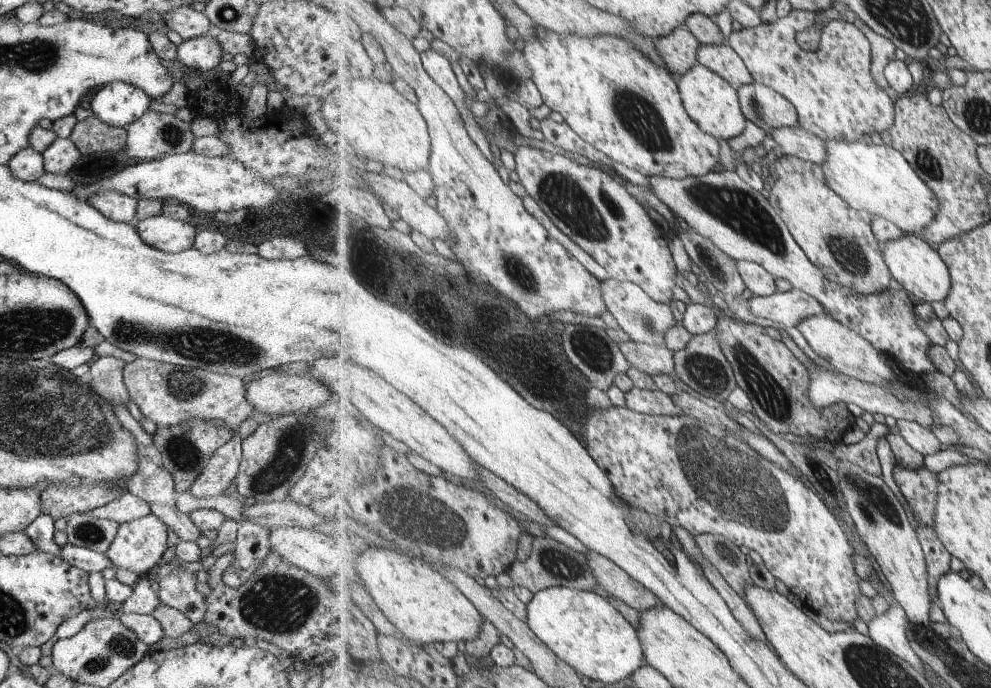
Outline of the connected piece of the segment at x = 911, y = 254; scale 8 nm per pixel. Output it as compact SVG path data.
M905 234L903 238L883 244L884 255L892 276L908 290L916 302L945 301L952 292L952 274L936 246L927 244L917 235Z

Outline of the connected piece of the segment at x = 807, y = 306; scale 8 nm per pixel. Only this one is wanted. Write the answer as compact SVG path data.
M795 288L786 292L777 291L768 297L754 295L746 303L756 317L796 328L810 316L827 313L814 296Z

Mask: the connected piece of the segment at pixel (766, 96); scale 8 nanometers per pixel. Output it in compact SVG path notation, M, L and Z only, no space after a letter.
M755 81L737 90L744 115L766 134L781 127L801 127L795 105L774 88Z

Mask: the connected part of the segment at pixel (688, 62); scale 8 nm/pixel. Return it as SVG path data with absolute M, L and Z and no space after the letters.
M687 26L657 40L656 45L674 74L684 75L700 64L699 51L703 44Z

